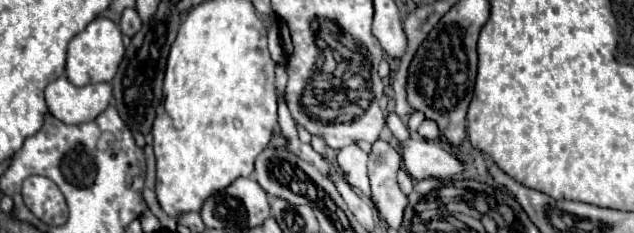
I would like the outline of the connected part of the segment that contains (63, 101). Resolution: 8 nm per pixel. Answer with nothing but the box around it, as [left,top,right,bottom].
[45,77,111,123]

